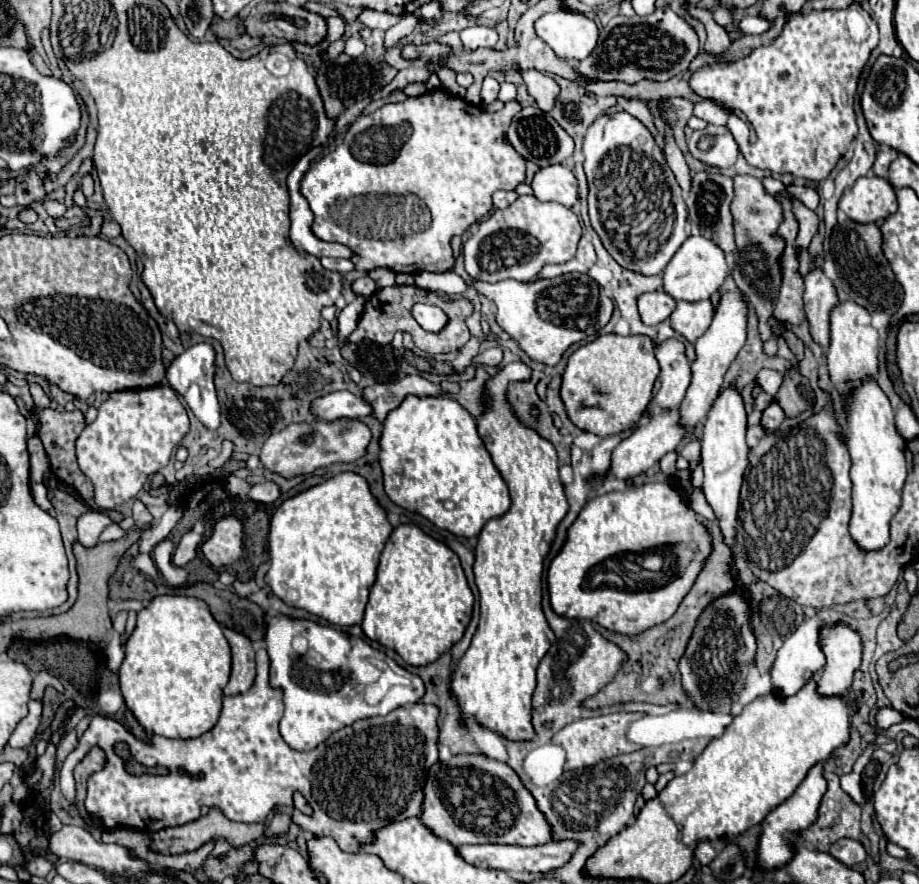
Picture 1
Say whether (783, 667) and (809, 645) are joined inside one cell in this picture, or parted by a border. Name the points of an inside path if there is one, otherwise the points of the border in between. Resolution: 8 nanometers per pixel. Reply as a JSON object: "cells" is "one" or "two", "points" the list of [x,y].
{"cells":"one","points":[[797,655]]}

